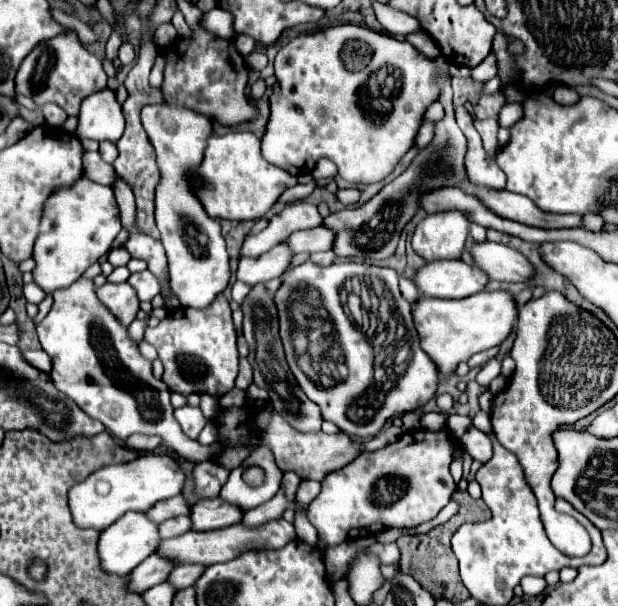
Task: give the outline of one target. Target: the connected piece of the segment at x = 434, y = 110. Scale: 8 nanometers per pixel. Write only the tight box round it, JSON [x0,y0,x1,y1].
[424,101,444,123]

